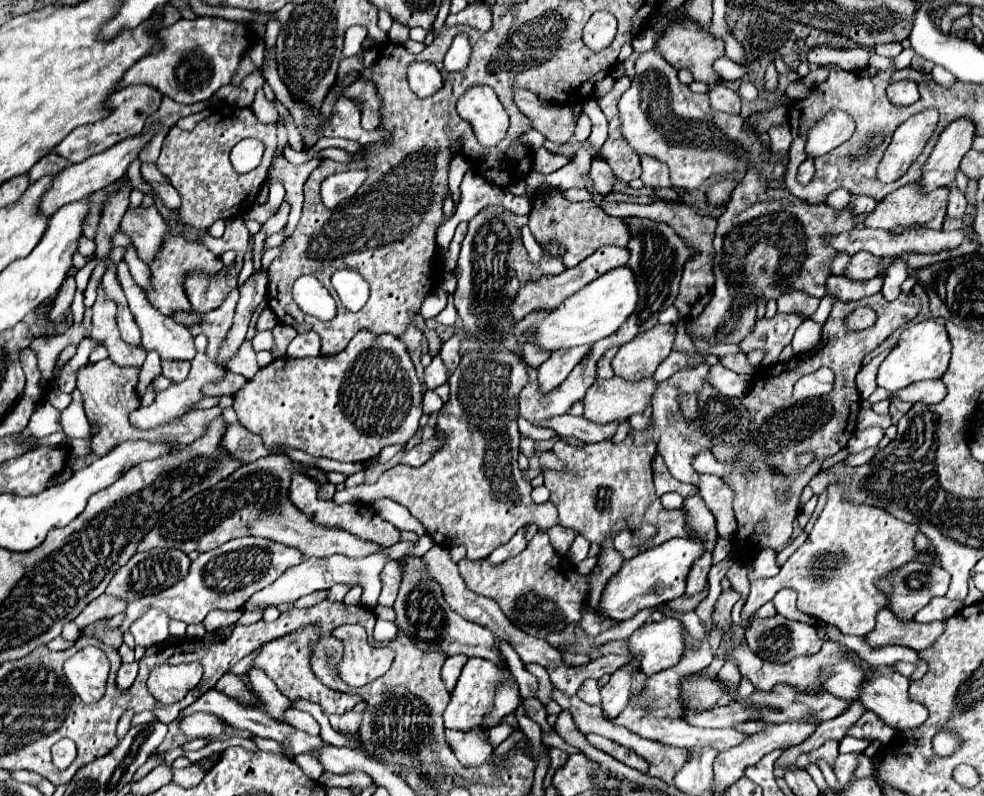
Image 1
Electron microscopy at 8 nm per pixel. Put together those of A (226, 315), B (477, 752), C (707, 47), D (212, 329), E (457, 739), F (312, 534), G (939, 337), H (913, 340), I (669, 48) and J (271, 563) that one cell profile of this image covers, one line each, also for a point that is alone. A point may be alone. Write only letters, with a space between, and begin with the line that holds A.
A D
B E
C I
F
G H
J

